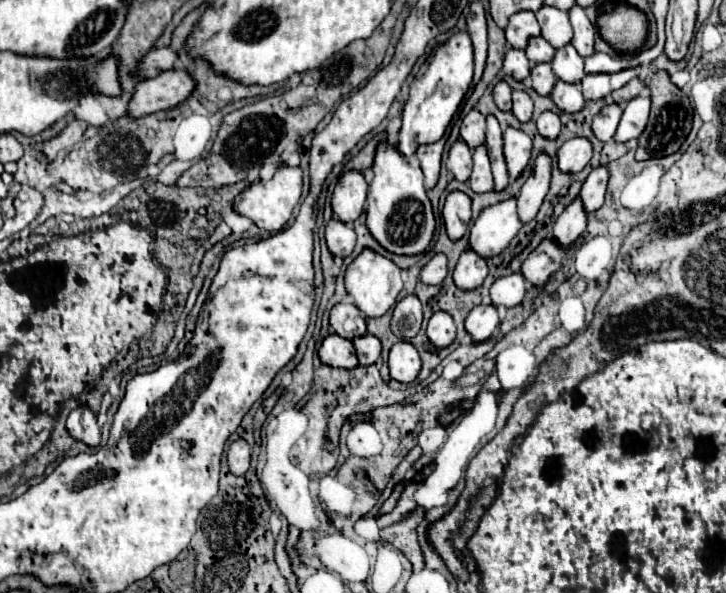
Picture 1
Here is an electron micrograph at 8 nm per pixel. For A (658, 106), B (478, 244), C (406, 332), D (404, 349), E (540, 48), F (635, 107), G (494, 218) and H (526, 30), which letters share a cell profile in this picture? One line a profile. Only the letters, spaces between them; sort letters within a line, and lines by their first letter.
A
B G
C
D
E
F
H

